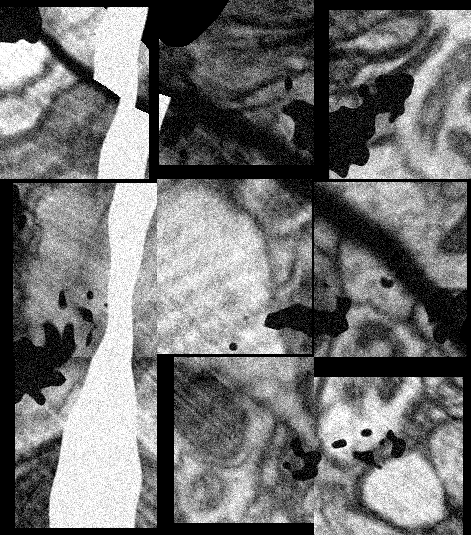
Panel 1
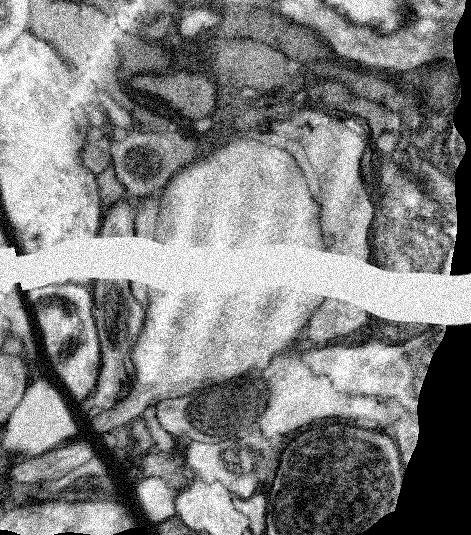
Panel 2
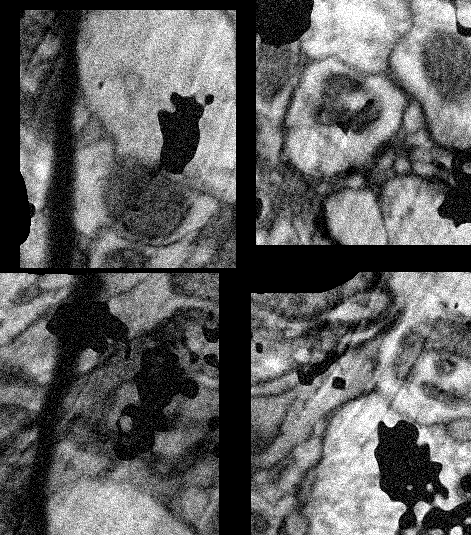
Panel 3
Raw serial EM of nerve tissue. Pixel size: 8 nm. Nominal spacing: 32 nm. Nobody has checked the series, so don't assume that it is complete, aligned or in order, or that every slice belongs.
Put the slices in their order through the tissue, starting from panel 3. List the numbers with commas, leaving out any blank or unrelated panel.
3, 1, 2

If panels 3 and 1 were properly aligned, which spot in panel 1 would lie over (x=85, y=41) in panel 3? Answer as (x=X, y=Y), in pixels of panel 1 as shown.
(x=81, y=284)

